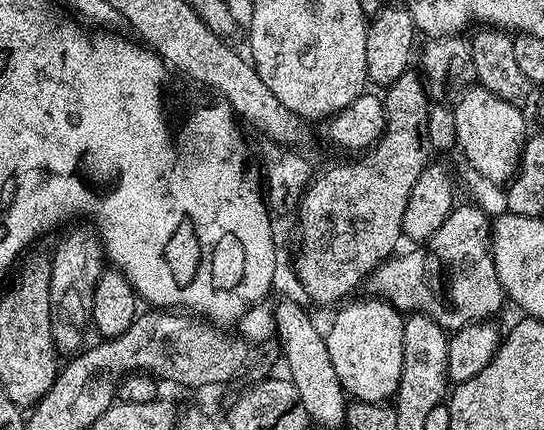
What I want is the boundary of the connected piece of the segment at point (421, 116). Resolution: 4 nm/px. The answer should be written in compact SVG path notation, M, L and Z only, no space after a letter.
M410 68L405 74L398 76L398 80L391 82L382 94L382 101L384 103L384 134L376 141L376 145L371 147L367 152L353 157L356 158L353 162L344 162L341 166L330 167L320 179L317 177L303 191L302 197L304 199L300 202L300 243L296 246L296 278L300 281L300 286L304 289L304 294L310 301L337 301L336 303L339 303L342 300L339 300L339 298L344 297L350 290L354 289L362 278L367 279L380 263L391 257L397 249L395 246L399 244L400 240L402 241L403 212L406 210L407 200L410 199L410 192L413 191L415 182L430 163L430 157L428 157L428 154L430 155L430 147L428 145L428 137L426 136L426 120L428 119L430 101L428 102L428 94L424 89L426 89L426 83L415 69Z

